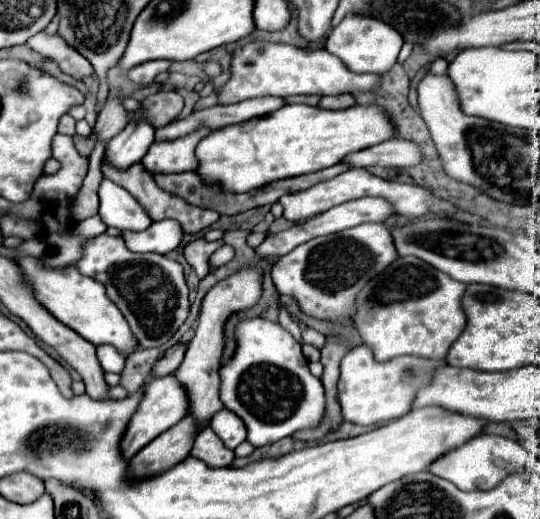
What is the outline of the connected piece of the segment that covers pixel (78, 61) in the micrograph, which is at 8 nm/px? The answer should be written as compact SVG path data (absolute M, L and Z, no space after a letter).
M40 32L40 34L32 36L26 44L32 50L36 50L38 54L54 60L64 74L70 74L76 80L82 80L84 76L94 74L92 64L82 54L76 54L76 50L72 50L58 34L50 36L46 32Z

